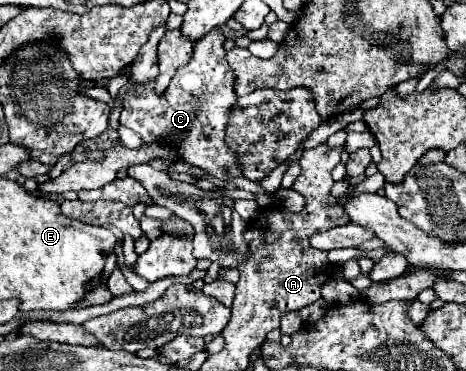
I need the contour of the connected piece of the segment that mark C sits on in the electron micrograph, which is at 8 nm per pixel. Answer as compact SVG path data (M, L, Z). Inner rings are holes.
M222 29L210 31L204 39L194 43L190 63L176 71L170 87L160 97L160 105L144 105L144 91L140 95L124 97L120 123L136 131L144 143L168 141L180 151L180 159L204 169L210 175L222 177L228 169L228 179L242 175L238 159L224 143L224 129L228 123L228 109L238 101L234 91L234 71L226 61Z

